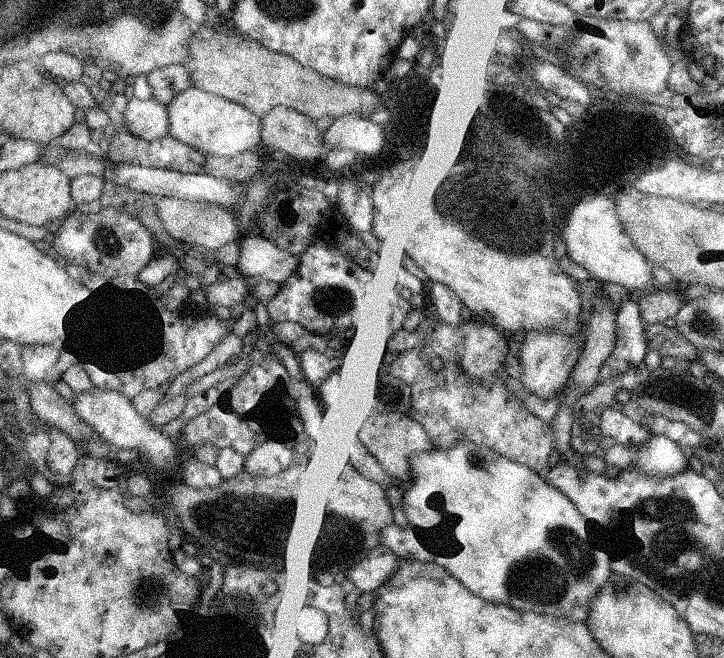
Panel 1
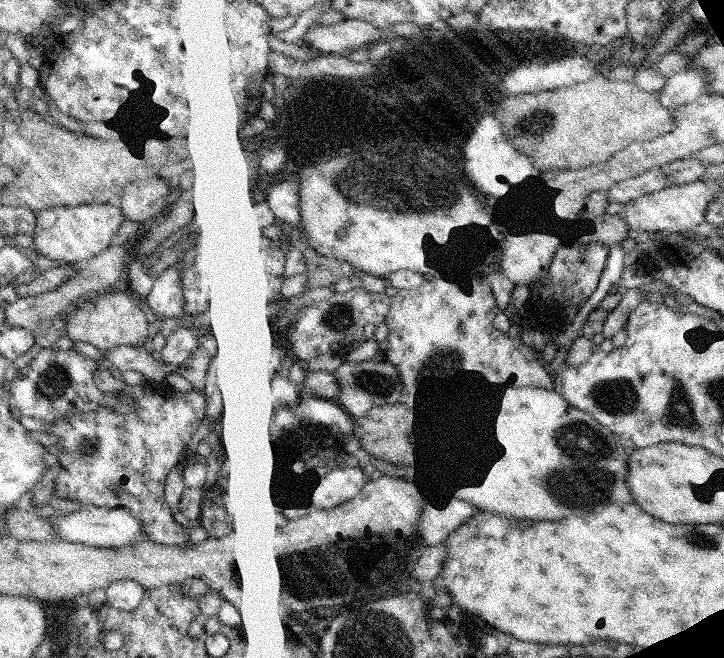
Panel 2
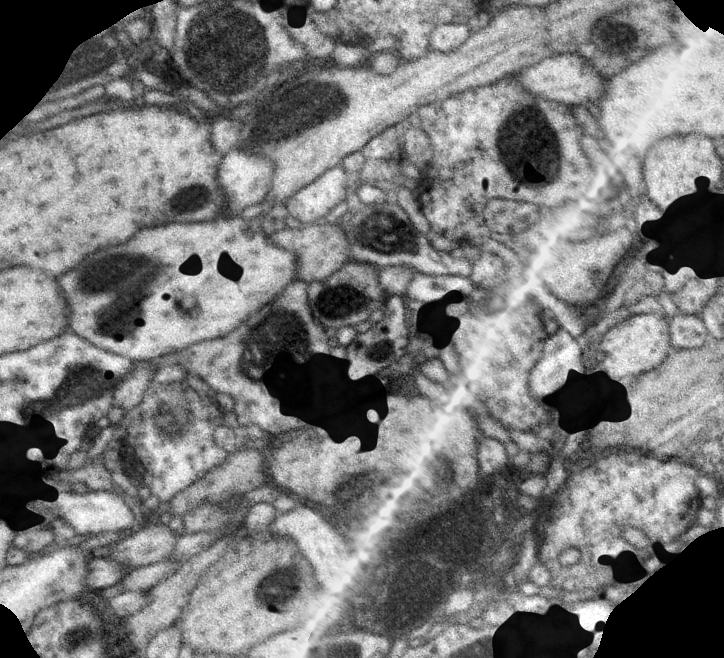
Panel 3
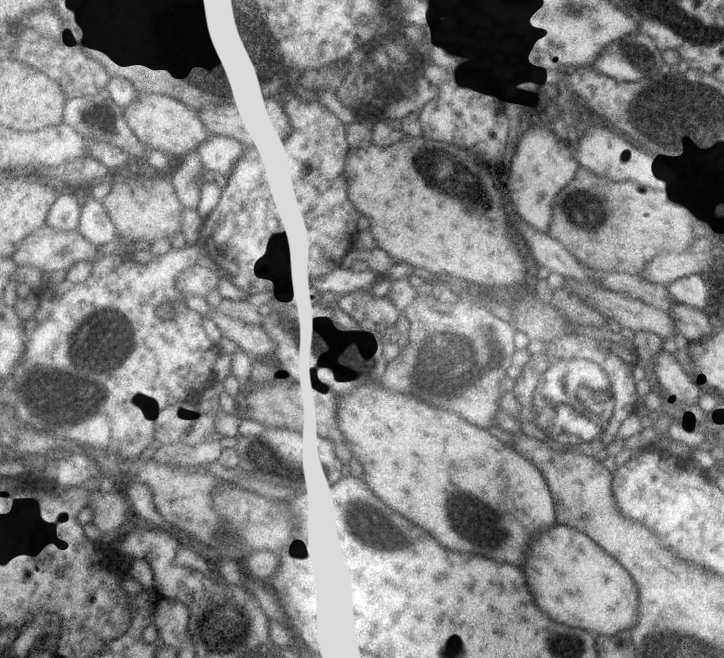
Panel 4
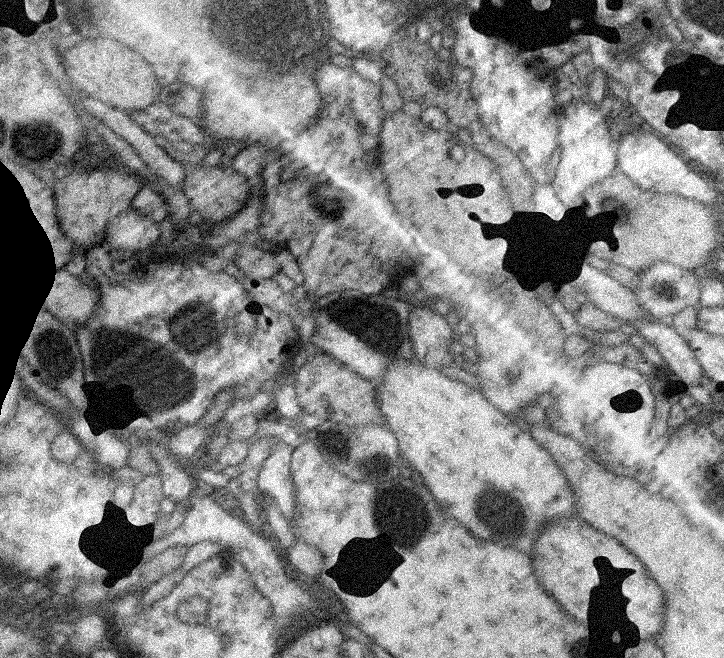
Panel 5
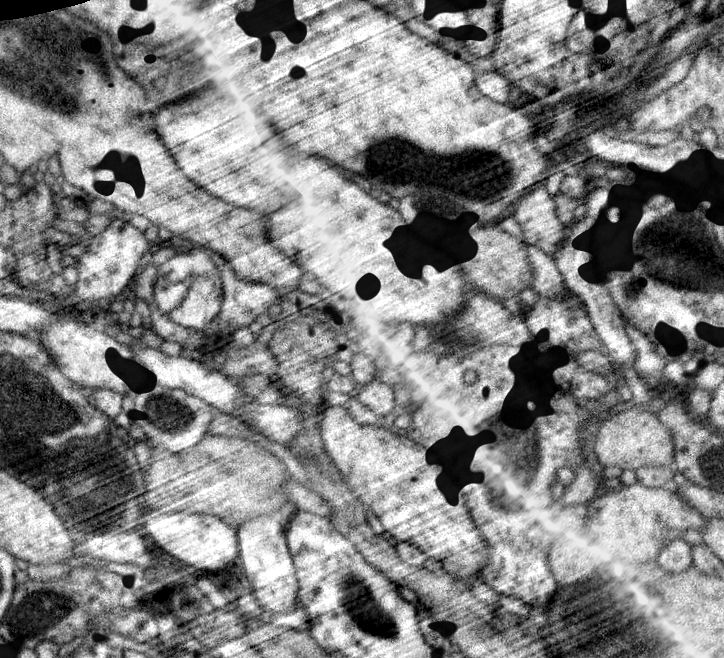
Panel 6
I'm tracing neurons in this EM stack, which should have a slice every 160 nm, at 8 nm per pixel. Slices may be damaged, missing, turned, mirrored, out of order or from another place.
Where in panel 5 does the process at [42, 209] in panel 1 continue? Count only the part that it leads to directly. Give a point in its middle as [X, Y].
[88, 201]

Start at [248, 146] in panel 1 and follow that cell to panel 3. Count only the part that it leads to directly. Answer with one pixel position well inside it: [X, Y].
[635, 344]

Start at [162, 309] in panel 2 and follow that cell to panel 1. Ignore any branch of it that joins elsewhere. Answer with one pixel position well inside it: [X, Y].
[258, 258]

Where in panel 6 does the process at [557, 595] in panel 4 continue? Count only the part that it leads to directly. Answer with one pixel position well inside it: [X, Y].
[239, 155]

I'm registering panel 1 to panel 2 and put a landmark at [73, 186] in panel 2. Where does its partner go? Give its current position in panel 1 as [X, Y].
[216, 80]

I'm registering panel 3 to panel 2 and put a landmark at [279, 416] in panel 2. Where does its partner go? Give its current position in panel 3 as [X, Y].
[399, 242]

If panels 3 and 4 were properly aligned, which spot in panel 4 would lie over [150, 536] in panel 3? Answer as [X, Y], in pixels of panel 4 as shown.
[670, 337]

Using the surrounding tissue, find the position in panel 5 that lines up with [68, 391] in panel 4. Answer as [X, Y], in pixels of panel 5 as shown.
[158, 375]

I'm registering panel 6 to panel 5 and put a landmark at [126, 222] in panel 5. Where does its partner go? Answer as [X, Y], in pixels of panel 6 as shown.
[704, 394]

